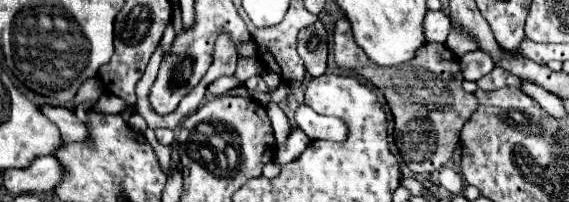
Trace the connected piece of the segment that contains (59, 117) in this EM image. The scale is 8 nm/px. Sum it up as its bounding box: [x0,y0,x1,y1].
[40,105,88,143]

